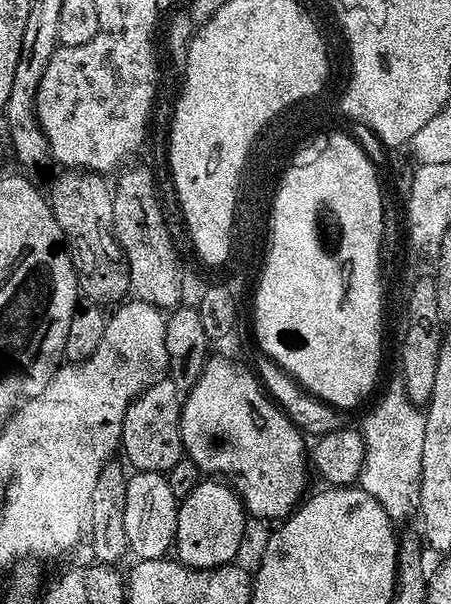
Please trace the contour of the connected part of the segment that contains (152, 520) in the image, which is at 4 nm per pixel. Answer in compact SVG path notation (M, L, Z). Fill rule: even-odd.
M135 471L127 479L124 534L127 549L131 553L135 552L138 560L160 560L173 549L179 503L172 490L168 490L168 482L163 473Z

